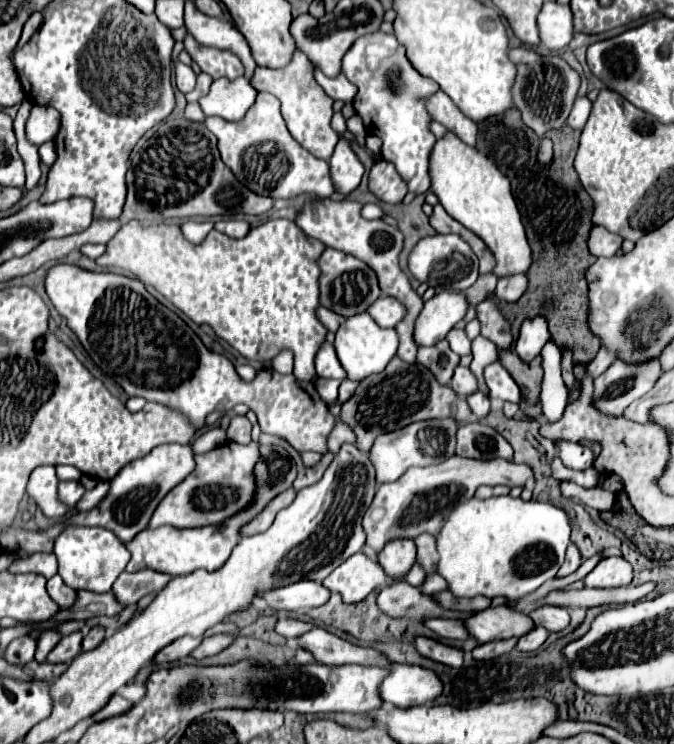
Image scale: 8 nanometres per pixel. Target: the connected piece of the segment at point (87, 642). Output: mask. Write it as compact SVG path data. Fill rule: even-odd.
M92 628L86 634L86 638L82 640L82 652L90 652L90 650L98 648L102 640L104 640L104 628Z

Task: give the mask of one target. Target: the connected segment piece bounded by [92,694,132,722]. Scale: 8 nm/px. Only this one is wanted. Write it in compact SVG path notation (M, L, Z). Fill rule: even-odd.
M114 694L112 698L110 698L110 702L102 708L102 710L98 710L94 716L92 716L92 720L94 722L98 722L98 720L106 720L106 718L112 718L114 714L122 714L122 712L126 712L128 708L130 708L130 700L126 700L126 698L122 698L120 694Z

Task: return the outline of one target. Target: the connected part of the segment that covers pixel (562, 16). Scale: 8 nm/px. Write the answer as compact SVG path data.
M544 2L542 12L538 14L538 28L544 46L552 52L568 48L574 38L572 10L568 4Z

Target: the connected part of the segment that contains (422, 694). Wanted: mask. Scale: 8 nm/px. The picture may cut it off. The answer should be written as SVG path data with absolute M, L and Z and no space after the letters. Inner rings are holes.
M394 664L382 680L378 694L384 704L410 708L432 702L442 692L442 682L432 670L412 664Z

